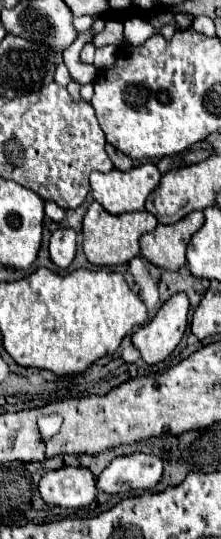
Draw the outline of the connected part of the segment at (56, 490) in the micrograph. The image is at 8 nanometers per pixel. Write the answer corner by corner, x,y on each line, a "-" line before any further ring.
61,467
49,471
39,481
39,493
45,503
61,507
87,507
95,501
95,477
87,467

